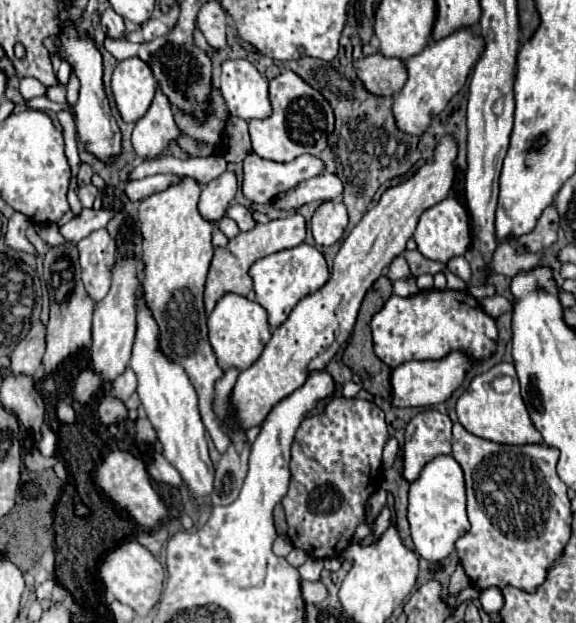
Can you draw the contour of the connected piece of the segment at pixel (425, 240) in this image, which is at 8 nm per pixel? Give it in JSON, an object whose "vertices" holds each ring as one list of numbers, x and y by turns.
{"vertices":[[448,196,448,199,440,201,438,205,426,209,420,215,418,227,414,231,414,241,418,243,418,251,424,257,434,259,434,261,446,263,448,259,456,257,456,255,464,255,470,245,470,219,468,219,466,207,455,197]]}

